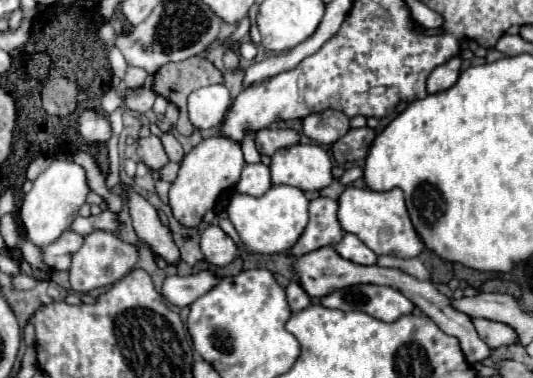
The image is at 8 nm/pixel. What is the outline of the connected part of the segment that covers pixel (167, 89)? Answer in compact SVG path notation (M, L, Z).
M195 56L187 58L183 62L171 62L163 68L157 70L155 74L155 84L153 90L155 94L165 96L167 100L175 102L181 110L179 122L177 122L177 132L189 136L193 132L193 124L187 118L187 96L201 86L207 84L217 84L223 82L221 72L205 58L205 56Z

